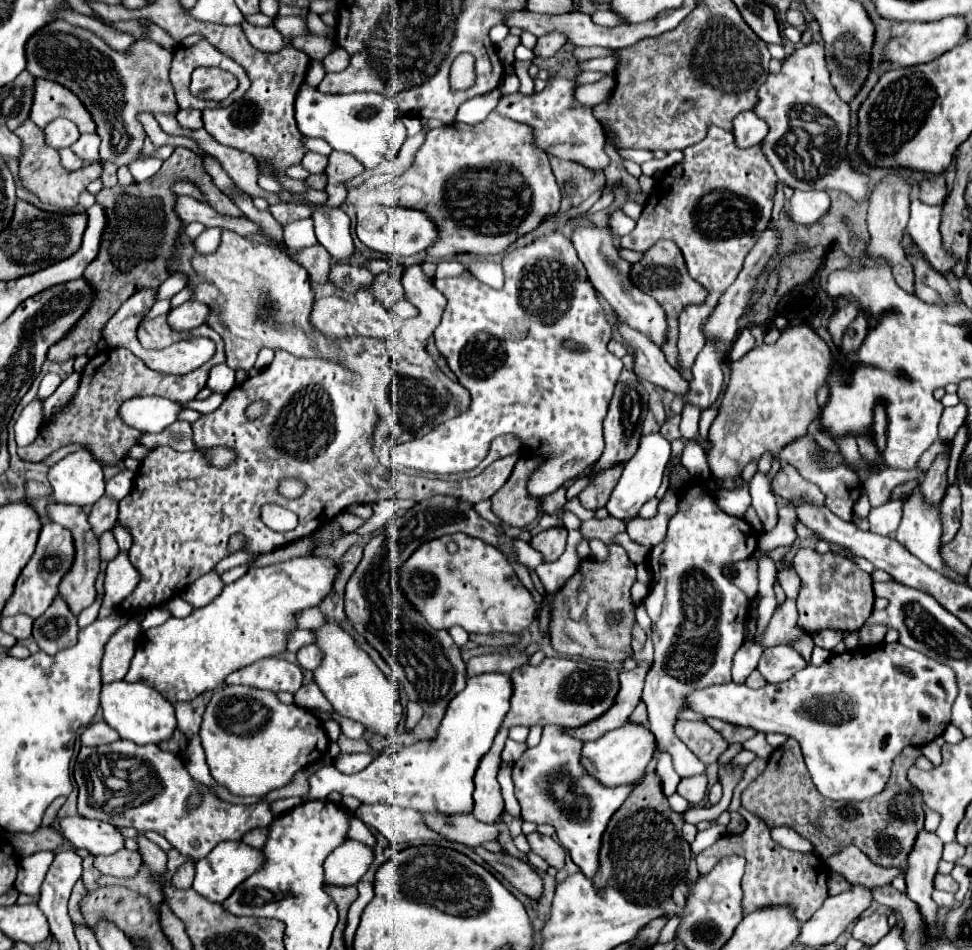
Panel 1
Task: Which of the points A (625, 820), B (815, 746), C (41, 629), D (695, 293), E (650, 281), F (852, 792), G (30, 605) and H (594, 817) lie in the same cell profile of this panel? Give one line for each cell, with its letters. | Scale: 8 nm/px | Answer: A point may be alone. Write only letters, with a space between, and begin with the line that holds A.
A
B F
C
D E
G
H

